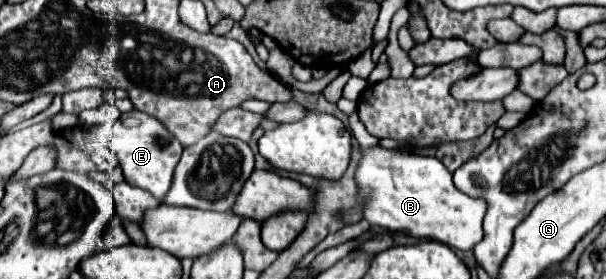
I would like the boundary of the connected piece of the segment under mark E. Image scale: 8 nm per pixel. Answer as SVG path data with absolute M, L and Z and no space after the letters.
M131 110L127 114L121 114L119 122L115 124L115 154L123 168L125 182L129 182L131 186L149 190L161 202L171 190L173 172L181 158L181 152L183 152L183 146L179 146L177 138L169 134L169 130L157 118L145 112Z

